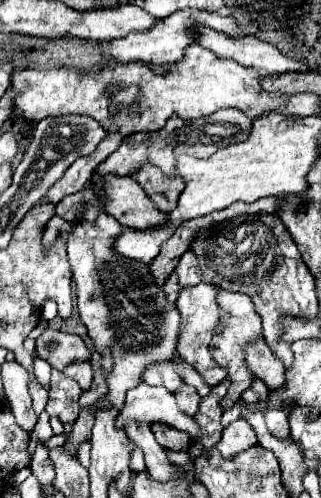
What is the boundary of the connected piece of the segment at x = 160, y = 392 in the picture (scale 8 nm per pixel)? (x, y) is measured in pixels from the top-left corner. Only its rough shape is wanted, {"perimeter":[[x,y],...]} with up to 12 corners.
{"perimeter":[[148,383],[126,393],[118,427],[128,419],[166,423],[192,437],[198,425],[174,395]]}

